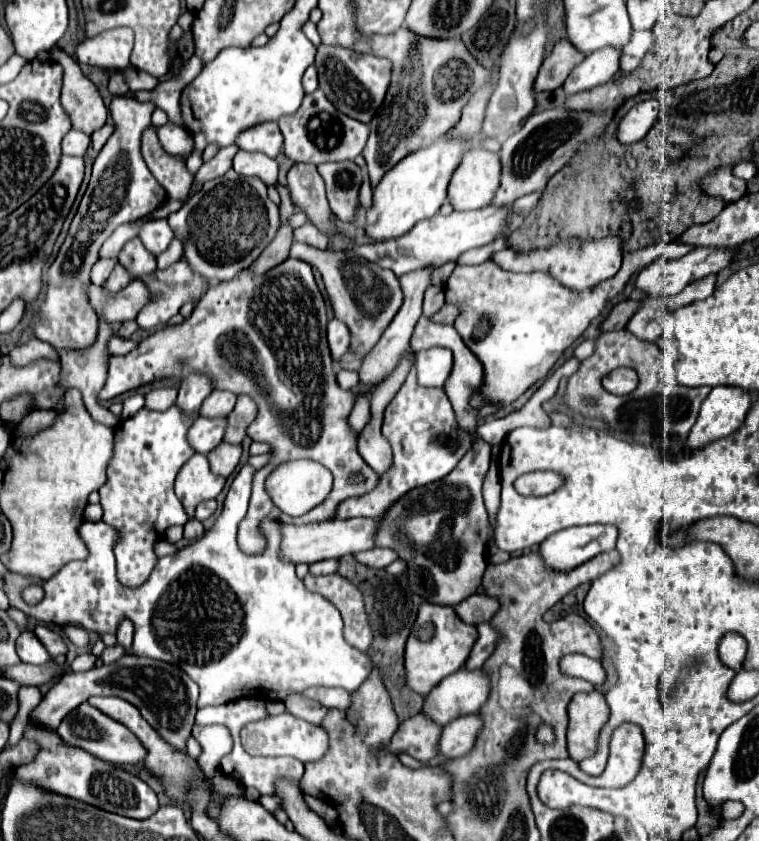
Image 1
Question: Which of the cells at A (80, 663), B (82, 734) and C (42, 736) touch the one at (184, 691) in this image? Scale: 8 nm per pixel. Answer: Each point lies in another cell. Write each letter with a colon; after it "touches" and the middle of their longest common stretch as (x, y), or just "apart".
A: touches (83, 670)
B: touches (80, 703)
C: touches (43, 723)

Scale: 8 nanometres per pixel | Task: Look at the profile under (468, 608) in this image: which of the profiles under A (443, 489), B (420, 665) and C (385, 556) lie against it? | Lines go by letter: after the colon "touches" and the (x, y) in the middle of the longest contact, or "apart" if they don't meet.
A: touches (465, 598)
B: touches (462, 619)
C: apart

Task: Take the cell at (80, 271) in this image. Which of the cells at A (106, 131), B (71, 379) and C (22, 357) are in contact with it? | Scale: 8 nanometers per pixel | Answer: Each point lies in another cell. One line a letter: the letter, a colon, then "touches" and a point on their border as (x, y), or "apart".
A: touches (108, 139)
B: touches (87, 344)
C: touches (44, 341)

